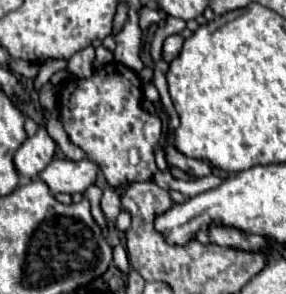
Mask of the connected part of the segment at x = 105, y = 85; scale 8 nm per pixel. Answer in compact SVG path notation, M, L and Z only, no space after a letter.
M109 62L107 66L121 66L121 68L99 68L93 72L93 76L89 80L69 80L63 82L63 90L59 96L61 102L61 120L63 126L71 138L71 142L75 146L79 146L89 160L93 160L95 164L99 164L101 172L105 174L105 179L111 187L120 187L123 184L130 184L131 182L151 180L155 176L155 182L165 188L165 190L179 190L183 196L197 196L199 192L207 192L215 186L219 186L223 182L223 178L219 176L205 176L205 178L197 178L191 182L185 180L175 180L169 172L161 172L155 166L155 144L159 144L161 136L163 136L163 122L159 116L155 114L147 114L139 108L139 102L143 98L143 88L141 88L141 80L139 76L129 70L127 66L119 64L119 62Z

